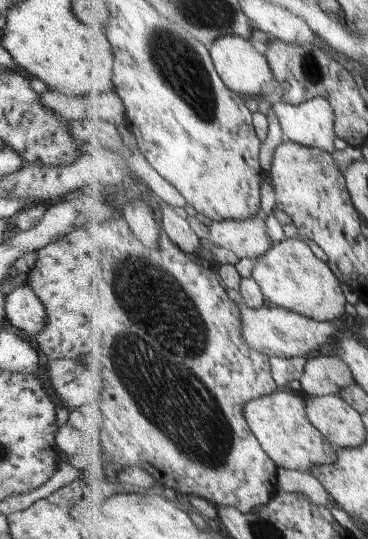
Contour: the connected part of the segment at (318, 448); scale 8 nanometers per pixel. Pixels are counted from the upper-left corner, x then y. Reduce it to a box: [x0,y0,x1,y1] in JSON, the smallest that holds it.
[244,390,338,472]

